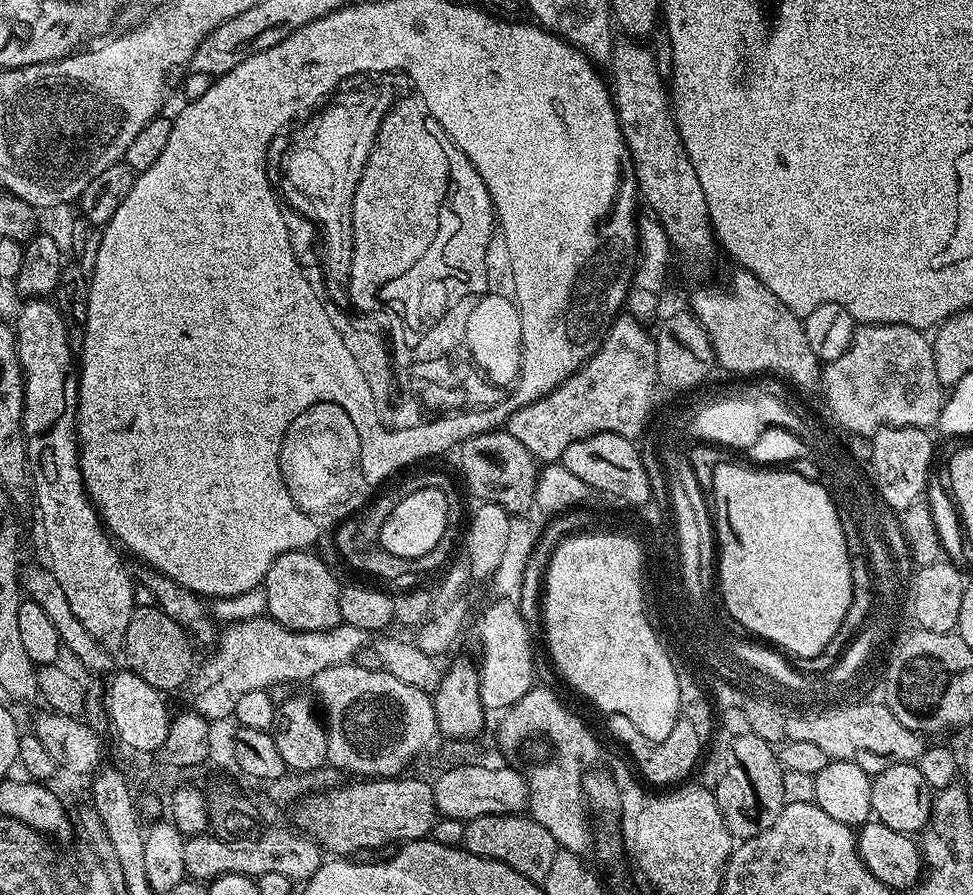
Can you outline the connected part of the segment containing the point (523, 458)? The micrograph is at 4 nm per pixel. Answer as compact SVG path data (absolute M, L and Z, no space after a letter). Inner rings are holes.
M506 430L483 432L459 445L460 472L468 483L468 488L480 502L492 502L503 508L515 510L533 503L536 495L536 473L538 461L532 457L530 450L518 442Z

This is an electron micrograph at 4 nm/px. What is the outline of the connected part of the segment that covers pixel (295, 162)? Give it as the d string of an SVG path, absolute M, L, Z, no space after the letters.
M352 88L349 92L344 91L337 91L331 97L332 104L322 112L317 111L301 119L295 125L297 128L291 129L293 132L288 145L281 150L277 160L275 157L274 180L283 203L289 209L292 207L294 211L301 212L308 220L348 226L352 223L354 190L362 178L366 158L380 123L394 103L394 97L388 88Z

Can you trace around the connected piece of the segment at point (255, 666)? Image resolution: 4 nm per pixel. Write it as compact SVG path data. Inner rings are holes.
M265 614L249 620L238 620L219 633L212 657L195 669L186 685L191 711L209 722L224 720L233 715L238 698L249 690L275 689L275 684L291 680L311 681L322 670L355 661L363 648L369 647L370 634L343 622L330 632L292 632Z

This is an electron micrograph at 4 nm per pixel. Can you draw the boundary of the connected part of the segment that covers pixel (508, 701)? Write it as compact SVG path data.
M493 599L493 604L484 608L476 624L476 636L480 639L480 697L485 709L513 708L524 695L534 687L537 679L536 661L532 654L533 633L528 631L519 606L514 601Z

